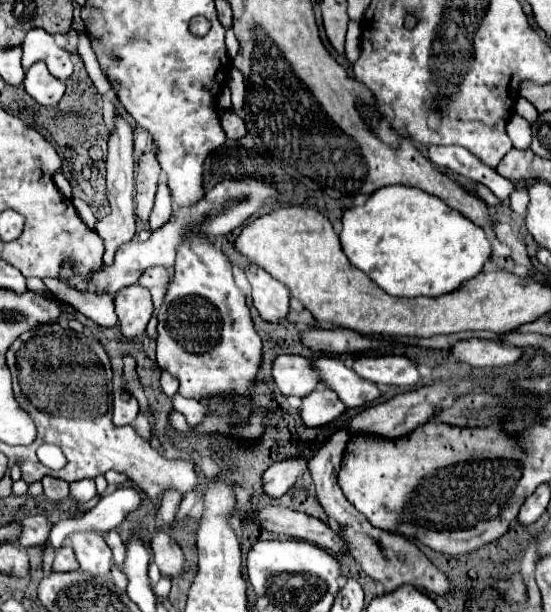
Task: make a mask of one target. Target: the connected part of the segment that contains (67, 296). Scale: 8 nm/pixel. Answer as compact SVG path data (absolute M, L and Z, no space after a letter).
M46 277L43 282L50 291L58 294L84 316L92 318L96 324L104 328L118 324L118 318L114 314L114 300L110 300L110 296L80 296L80 292L68 288L56 278Z

